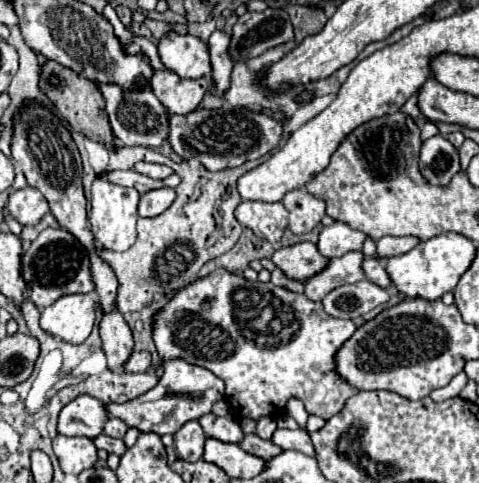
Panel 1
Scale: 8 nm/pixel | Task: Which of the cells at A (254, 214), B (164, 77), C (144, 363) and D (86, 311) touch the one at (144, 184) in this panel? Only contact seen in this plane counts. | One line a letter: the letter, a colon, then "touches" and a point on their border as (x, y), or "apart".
A: apart
B: apart
C: apart
D: apart

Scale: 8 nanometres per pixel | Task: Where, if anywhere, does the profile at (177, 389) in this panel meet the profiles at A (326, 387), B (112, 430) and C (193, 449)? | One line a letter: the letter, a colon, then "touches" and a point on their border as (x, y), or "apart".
A: touches (204, 368)
B: touches (121, 419)
C: touches (186, 422)

